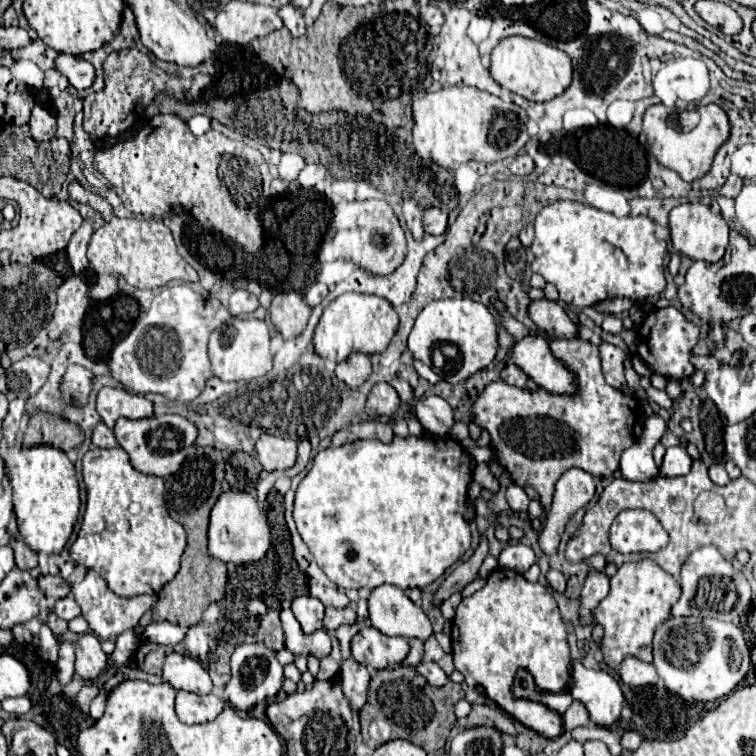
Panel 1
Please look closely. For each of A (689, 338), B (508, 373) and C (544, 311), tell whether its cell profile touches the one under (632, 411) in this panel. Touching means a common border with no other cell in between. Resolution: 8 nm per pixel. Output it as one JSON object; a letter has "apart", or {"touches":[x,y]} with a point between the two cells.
{"A":"apart","B":{"touches":[511,385]},"C":{"touches":[563,338]}}

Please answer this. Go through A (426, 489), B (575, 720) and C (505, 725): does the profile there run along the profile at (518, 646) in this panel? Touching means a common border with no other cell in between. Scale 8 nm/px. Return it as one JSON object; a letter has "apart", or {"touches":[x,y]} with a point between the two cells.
{"A":"apart","B":{"touches":[562,722]},"C":{"touches":[502,710]}}

